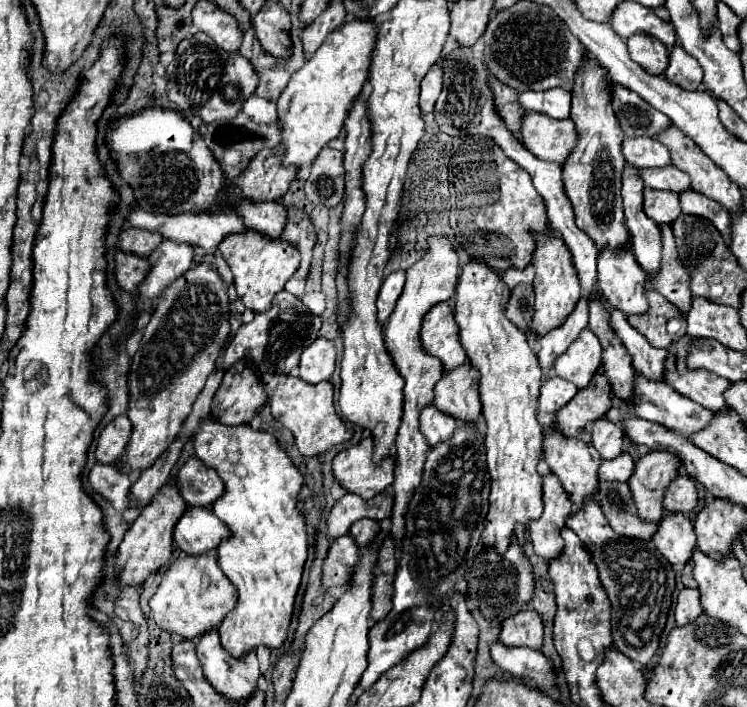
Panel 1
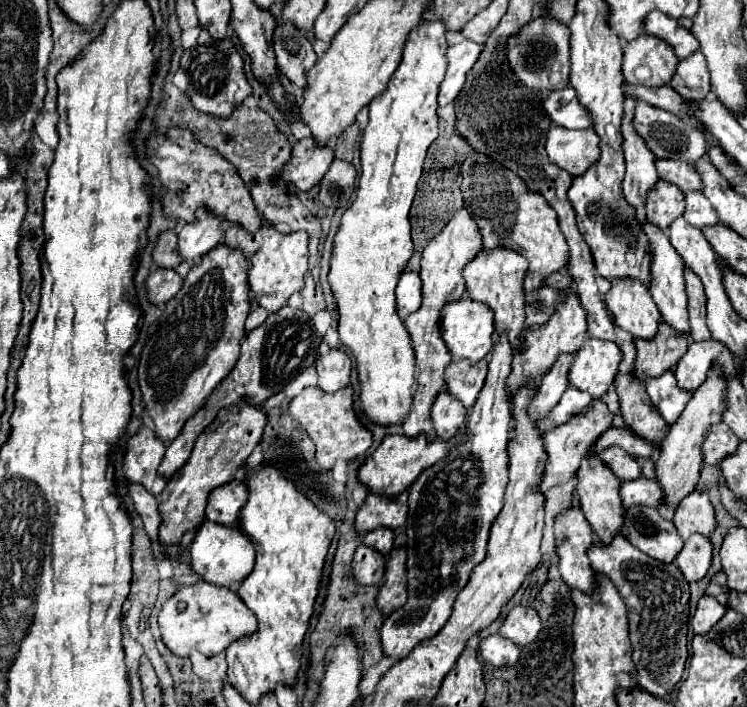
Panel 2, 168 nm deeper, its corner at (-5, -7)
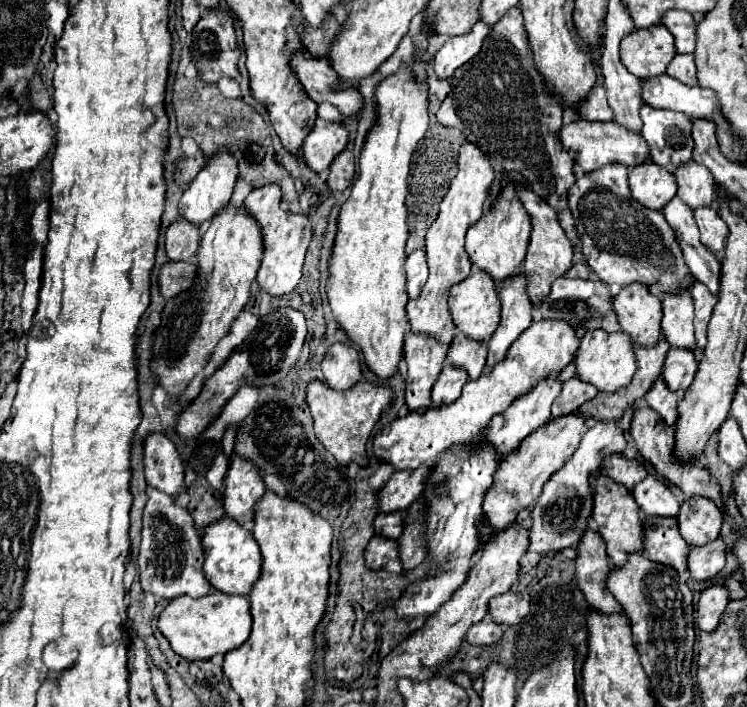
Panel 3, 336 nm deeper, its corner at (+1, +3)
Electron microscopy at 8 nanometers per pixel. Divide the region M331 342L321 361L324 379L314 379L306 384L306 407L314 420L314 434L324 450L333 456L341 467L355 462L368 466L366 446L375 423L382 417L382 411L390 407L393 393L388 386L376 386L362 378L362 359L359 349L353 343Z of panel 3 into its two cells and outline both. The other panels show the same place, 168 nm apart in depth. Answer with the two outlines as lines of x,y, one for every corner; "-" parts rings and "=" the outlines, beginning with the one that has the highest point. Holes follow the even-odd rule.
331,342
321,361
324,382
333,390
346,390
362,380
362,359
353,343
=
314,379
306,384
306,407
314,420
314,434
324,450
333,456
341,467
355,462
368,466
366,446
375,423
382,417
382,411
390,407
393,393
388,386
376,386
362,379
346,390
333,390
322,379

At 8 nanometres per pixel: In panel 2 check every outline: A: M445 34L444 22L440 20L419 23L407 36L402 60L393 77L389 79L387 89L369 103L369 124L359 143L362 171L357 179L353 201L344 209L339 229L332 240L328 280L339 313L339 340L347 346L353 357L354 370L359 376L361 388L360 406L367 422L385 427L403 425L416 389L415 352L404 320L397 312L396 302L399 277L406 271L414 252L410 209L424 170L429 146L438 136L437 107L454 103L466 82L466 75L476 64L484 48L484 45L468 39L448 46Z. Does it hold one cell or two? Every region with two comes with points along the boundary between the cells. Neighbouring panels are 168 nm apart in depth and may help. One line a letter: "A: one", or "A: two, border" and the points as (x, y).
A: two, border (448, 46), (445, 53), (447, 64), (437, 94), (438, 106)

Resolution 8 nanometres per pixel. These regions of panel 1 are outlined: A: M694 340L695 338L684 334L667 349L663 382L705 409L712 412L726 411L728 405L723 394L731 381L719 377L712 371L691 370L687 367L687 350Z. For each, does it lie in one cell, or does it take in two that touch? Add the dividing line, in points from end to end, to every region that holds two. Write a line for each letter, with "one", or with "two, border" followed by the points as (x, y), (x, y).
A: one

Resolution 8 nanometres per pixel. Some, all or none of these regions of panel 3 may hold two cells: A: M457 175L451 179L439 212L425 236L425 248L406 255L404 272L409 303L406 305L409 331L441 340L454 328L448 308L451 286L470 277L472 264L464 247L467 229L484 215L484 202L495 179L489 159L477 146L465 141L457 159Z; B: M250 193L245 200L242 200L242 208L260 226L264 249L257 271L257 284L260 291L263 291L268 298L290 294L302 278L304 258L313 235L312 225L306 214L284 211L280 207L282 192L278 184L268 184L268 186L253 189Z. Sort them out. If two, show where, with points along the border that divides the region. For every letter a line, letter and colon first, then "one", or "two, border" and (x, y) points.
A: two, border (424, 248), (427, 279), (419, 294), (415, 298), (409, 299)
B: one

